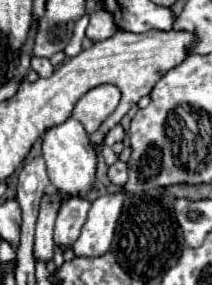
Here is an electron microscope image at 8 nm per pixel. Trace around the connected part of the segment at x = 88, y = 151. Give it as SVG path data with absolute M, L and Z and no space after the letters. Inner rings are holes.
M69 117L61 125L49 127L43 133L43 159L47 165L47 175L49 181L63 193L73 193L87 197L89 189L93 187L95 181L95 171L97 171L97 155L95 149L89 143L89 135L85 133L83 125Z

